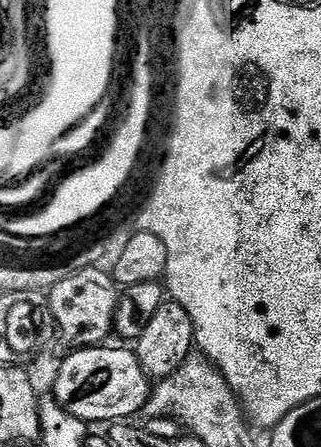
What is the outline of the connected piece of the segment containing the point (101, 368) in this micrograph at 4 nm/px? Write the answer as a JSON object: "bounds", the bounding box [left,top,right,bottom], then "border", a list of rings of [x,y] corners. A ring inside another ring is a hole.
{"bounds":[51,345,153,425],"border":[[[109,345],[88,346],[73,350],[60,363],[51,394],[56,403],[74,418],[89,425],[131,420],[131,415],[140,415],[148,403],[153,384],[142,369],[135,350]]]}

